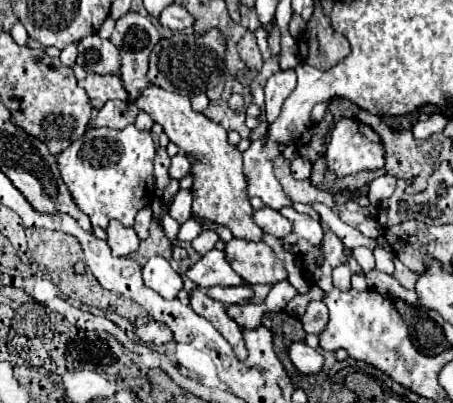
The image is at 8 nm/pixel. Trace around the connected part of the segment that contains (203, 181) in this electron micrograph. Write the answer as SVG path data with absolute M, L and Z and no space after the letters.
M150 85L144 89L144 95L134 101L142 111L146 111L156 123L164 127L164 133L172 143L176 143L186 155L196 157L196 165L192 169L194 173L194 185L192 185L192 213L198 217L204 217L212 223L224 225L232 231L238 239L248 241L262 241L264 231L254 223L252 219L252 205L246 195L246 179L242 171L242 153L238 147L232 147L226 139L226 129L202 113L196 113L190 107L190 99L182 97L180 93L164 91L156 85Z

